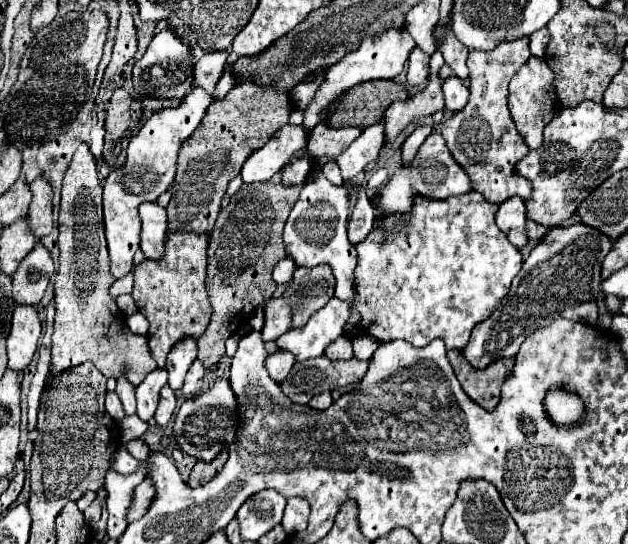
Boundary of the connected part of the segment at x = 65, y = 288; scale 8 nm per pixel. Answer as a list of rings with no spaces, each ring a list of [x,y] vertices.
[[[84,142],[76,148],[64,174],[58,224],[60,264],[54,280],[56,320],[52,336],[52,374],[78,366],[80,362],[92,362],[102,374],[106,374],[106,378],[118,378],[126,370],[126,378],[138,386],[146,374],[156,368],[156,362],[150,354],[146,336],[136,336],[130,330],[124,330],[124,314],[108,294],[114,278],[108,270],[98,162]]]

